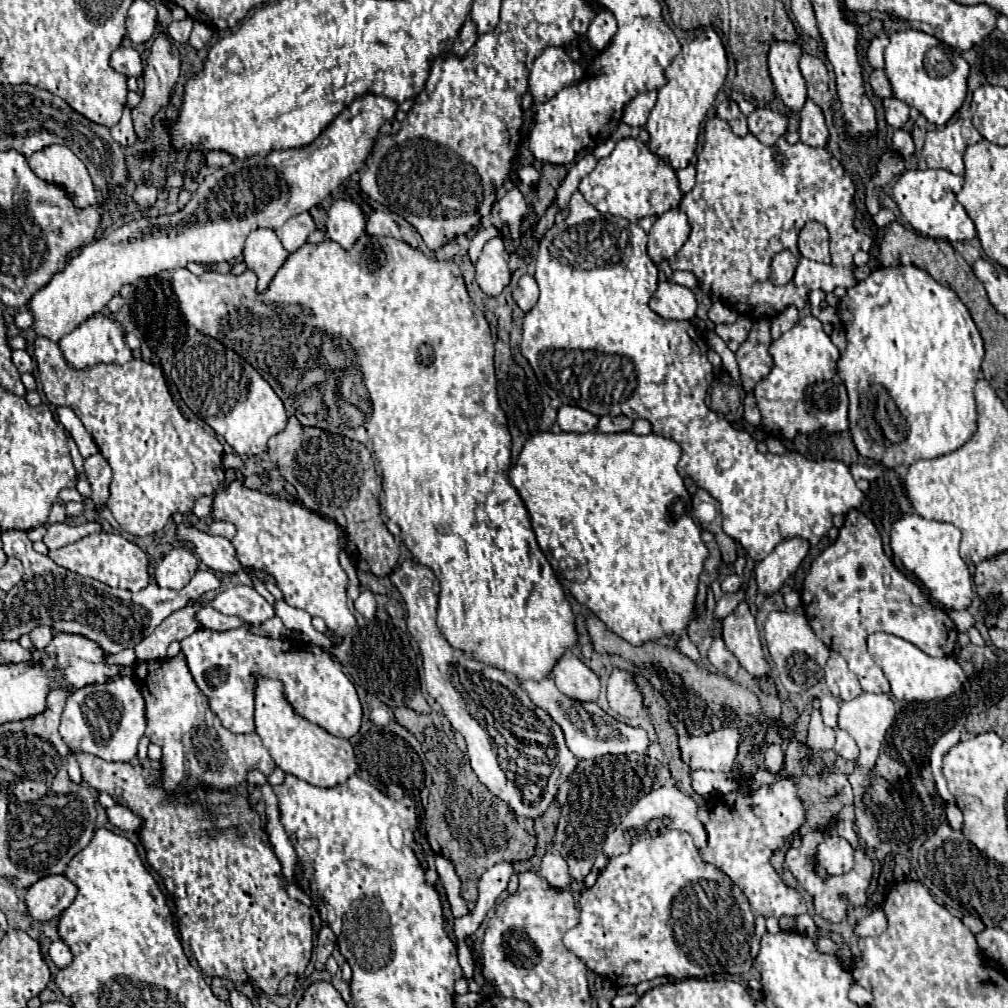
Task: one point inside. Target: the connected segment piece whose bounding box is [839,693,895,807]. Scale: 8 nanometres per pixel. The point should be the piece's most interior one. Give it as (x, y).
(866, 718)

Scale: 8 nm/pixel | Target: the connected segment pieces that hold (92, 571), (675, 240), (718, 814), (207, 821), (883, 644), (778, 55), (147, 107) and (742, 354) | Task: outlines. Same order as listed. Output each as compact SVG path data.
M93 533L87 535L83 539L79 539L77 543L65 545L61 549L49 551L49 557L79 575L85 577L93 577L101 583L107 583L111 587L121 587L121 589L129 589L129 591L139 591L141 587L149 585L149 571L147 571L147 555L145 551L141 551L139 545L127 543L125 537L115 535L115 533Z
M669 209L663 213L649 231L647 253L655 265L665 259L671 259L687 241L691 233L687 215L681 209Z
M779 781L769 787L761 787L749 793L747 787L721 797L711 807L711 819L705 825L709 835L707 851L701 851L701 859L719 867L731 877L731 881L745 893L755 917L783 917L807 913L805 899L797 889L783 883L771 865L771 855L775 849L785 845L791 835L799 831L805 821L805 809L797 797L795 785L791 781Z
M75 751L75 757L83 781L97 791L107 791L117 803L127 805L143 819L141 843L147 861L163 877L177 907L181 937L189 941L191 953L207 975L229 979L235 985L251 983L265 995L275 995L277 985L285 975L303 975L313 953L311 911L307 905L289 899L285 893L281 865L269 845L267 833L261 829L259 815L245 797L239 797L235 791L197 789L181 799L165 799L163 789L159 787L161 771L129 763L107 763L81 751Z
M873 633L867 637L867 651L873 657L873 661L881 667L887 681L891 683L891 695L897 701L935 701L945 699L961 689L965 677L965 671L953 657L929 657L913 643L889 635L889 633Z
M773 41L769 49L769 73L777 95L785 101L791 111L799 111L805 103L807 89L805 79L799 71L801 49L797 43Z
M159 33L153 41L147 65L143 71L145 91L141 103L133 109L135 133L145 139L151 129L151 117L165 105L179 79L179 51L167 33Z
M757 319L753 323L749 337L735 351L739 373L741 373L741 385L747 393L751 393L755 389L755 385L761 379L765 379L773 367L773 359L769 355L771 341L773 341L771 339L771 321Z

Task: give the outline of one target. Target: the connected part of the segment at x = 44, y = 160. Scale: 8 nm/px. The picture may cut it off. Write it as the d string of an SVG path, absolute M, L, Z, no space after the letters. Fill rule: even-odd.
M49 145L33 153L27 161L35 175L63 185L77 207L89 207L97 203L97 193L85 163L67 145Z

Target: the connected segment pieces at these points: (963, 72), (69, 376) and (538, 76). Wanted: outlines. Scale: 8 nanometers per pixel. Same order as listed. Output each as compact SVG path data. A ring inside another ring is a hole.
M915 29L897 31L889 39L891 41L885 49L885 73L891 81L893 95L905 101L909 107L915 107L929 123L935 125L947 123L951 115L963 105L967 95L967 75L969 75L967 61L961 57L957 49L941 45L939 39L923 31ZM931 49L935 57L927 59L925 55Z
M37 337L35 341L35 359L47 401L55 407L71 407L83 421L85 429L93 435L101 455L109 461L113 479L109 485L107 507L113 511L113 517L123 531L131 535L153 535L167 525L173 513L189 513L199 497L213 495L223 483L225 469L221 441L181 415L179 407L171 399L161 367L135 357L125 365L95 365L91 369L77 371L65 363L59 345L45 337Z
M547 47L535 59L531 77L529 77L529 91L535 103L543 103L553 97L563 87L577 83L583 77L583 67L575 63L563 47Z

